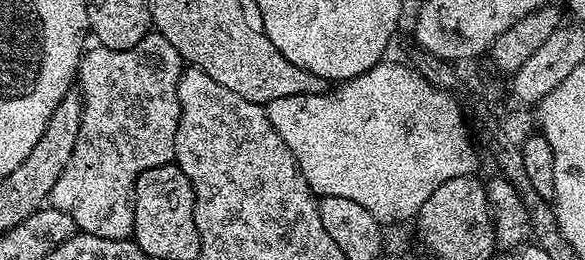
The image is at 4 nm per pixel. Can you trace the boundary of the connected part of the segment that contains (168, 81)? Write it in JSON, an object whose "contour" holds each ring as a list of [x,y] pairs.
{"contour":[[[150,32],[139,44],[126,50],[112,50],[100,44],[86,49],[81,55],[76,81],[81,95],[81,123],[75,140],[75,152],[63,168],[63,176],[55,180],[55,188],[49,194],[52,209],[67,212],[75,220],[78,231],[104,238],[129,238],[133,232],[135,208],[133,189],[137,177],[147,168],[170,165],[175,159],[175,136],[181,119],[181,105],[177,85],[181,79],[183,59],[161,34]]]}

